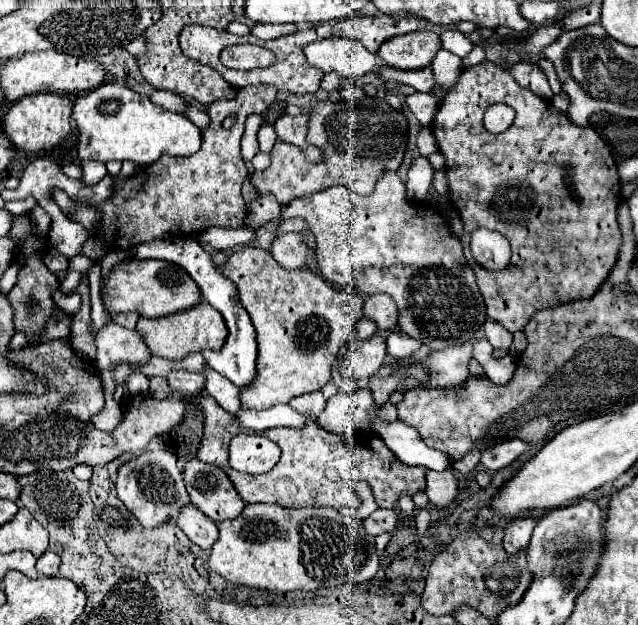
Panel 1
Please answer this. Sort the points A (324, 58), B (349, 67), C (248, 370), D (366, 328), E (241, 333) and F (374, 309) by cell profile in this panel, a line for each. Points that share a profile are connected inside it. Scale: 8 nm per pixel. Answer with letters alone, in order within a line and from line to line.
A B
C E
D
F

